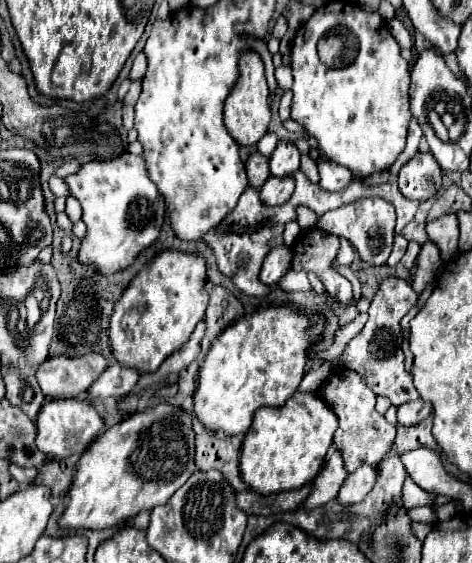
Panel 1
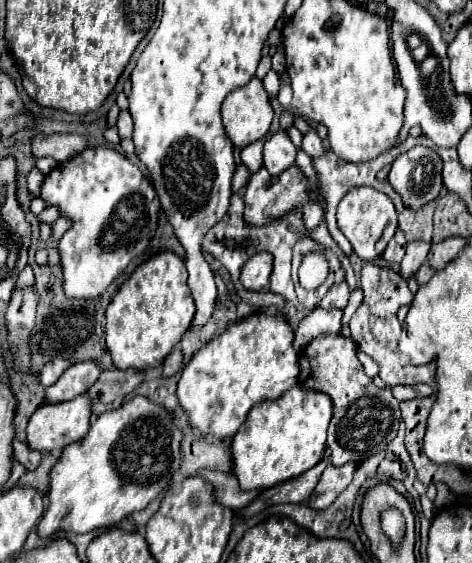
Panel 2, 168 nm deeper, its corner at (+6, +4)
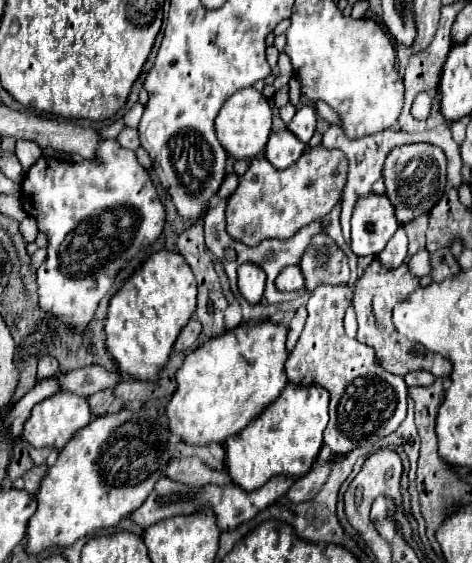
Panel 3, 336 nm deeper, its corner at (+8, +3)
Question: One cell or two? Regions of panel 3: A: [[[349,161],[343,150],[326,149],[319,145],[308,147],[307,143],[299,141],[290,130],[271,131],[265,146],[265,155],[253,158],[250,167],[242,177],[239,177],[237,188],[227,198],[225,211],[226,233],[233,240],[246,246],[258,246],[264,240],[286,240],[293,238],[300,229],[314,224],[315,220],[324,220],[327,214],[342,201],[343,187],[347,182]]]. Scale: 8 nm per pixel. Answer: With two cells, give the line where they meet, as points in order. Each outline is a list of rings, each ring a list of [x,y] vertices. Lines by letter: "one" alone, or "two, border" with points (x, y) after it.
A: two, border (307, 146), (296, 159), (283, 169), (276, 168), (265, 155)

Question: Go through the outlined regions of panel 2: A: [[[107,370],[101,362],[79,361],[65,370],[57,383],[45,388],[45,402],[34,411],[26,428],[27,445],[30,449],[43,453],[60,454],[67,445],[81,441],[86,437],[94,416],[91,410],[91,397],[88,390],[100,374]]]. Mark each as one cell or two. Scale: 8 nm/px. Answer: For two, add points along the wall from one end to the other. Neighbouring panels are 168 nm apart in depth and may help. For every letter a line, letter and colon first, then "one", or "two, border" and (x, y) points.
A: two, border (86, 394), (79, 394), (70, 400), (60, 402), (45, 402)

